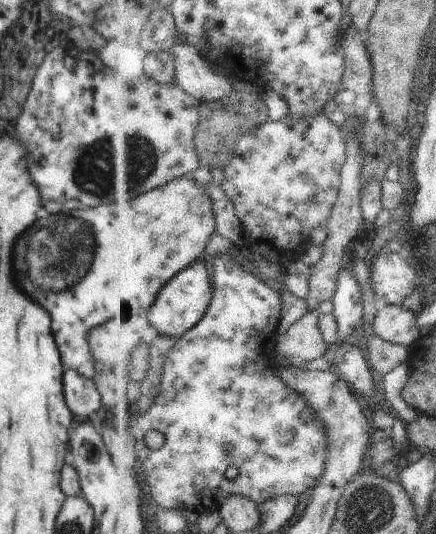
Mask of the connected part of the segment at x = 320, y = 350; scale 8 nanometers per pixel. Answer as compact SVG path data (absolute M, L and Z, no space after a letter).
M315 310L309 313L305 313L304 316L297 320L292 327L284 334L278 337L278 353L291 359L294 365L301 363L309 363L309 361L315 361L327 355L327 341L319 329L319 317L321 317L321 311Z

